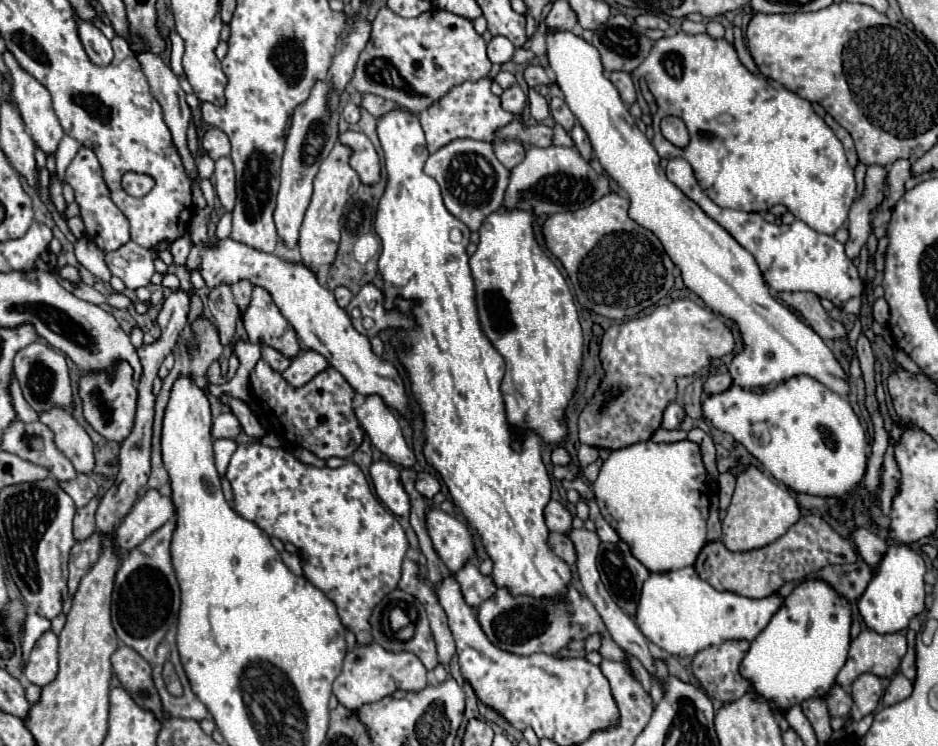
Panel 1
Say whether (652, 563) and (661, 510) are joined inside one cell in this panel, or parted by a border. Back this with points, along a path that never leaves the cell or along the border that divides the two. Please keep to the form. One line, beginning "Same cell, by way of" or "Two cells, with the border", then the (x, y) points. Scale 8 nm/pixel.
Same cell, by way of (659, 537)

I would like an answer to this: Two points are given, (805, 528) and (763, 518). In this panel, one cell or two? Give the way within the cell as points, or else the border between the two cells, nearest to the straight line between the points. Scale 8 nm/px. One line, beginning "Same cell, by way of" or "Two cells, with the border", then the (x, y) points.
Two cells, with the border (722, 541), (731, 552), (763, 548), (763, 546), (772, 544), (783, 536), (795, 522), (799, 521), (803, 512)

